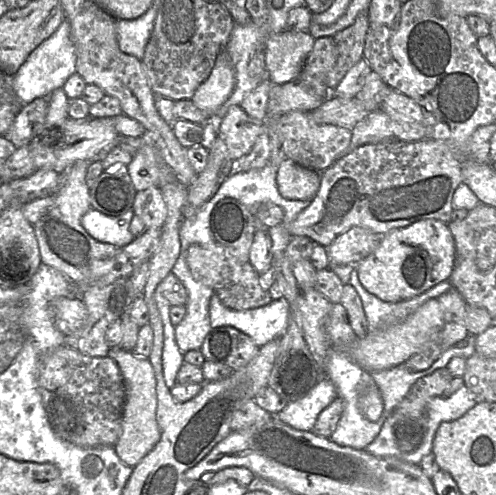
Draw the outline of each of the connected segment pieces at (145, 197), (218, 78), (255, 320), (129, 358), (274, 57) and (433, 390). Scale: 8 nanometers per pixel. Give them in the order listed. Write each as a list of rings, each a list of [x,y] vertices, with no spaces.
[[[150,187],[136,192],[133,211],[143,221],[146,230],[162,228],[167,217],[167,205],[161,190]]]
[[[225,47],[217,56],[209,77],[197,88],[194,104],[210,116],[228,100],[235,88],[235,70]]]
[[[214,293],[210,298],[211,328],[234,327],[248,335],[258,347],[285,333],[289,323],[289,314],[289,305],[284,298],[247,310],[233,310],[226,307]]]
[[[119,347],[110,348],[109,357],[118,365],[124,379],[126,401],[122,415],[121,435],[114,445],[119,459],[134,468],[158,443],[161,432],[156,419],[156,378],[151,362]]]
[[[285,29],[269,33],[263,47],[269,80],[274,85],[296,80],[313,46],[314,39],[308,32]]]
[[[446,368],[418,379],[393,412],[393,435],[397,447],[412,452],[423,442],[428,431],[427,403],[442,396],[452,375]]]

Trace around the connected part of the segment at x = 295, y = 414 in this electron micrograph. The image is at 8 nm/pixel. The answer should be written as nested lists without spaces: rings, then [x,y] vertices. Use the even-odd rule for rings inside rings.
[[[325,377],[302,398],[290,402],[276,414],[282,422],[296,430],[311,431],[318,415],[338,397],[332,381]]]

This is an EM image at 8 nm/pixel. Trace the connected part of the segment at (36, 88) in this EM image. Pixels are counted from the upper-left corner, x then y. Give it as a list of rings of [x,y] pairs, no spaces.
[[[64,19],[59,28],[35,48],[20,66],[13,76],[13,87],[22,106],[36,98],[46,98],[52,91],[62,88],[74,73],[76,73],[76,51],[71,39],[70,23]]]

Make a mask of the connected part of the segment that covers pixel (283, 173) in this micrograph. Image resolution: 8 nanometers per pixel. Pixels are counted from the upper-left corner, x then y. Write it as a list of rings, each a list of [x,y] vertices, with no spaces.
[[[286,159],[278,168],[277,186],[285,199],[312,201],[320,185],[320,172],[303,167],[291,159]]]

